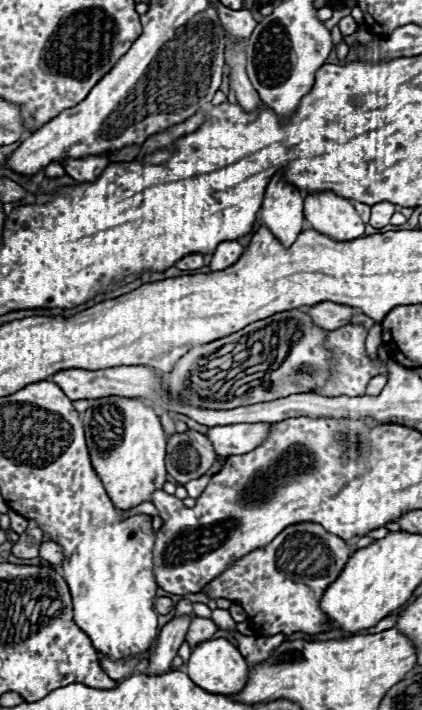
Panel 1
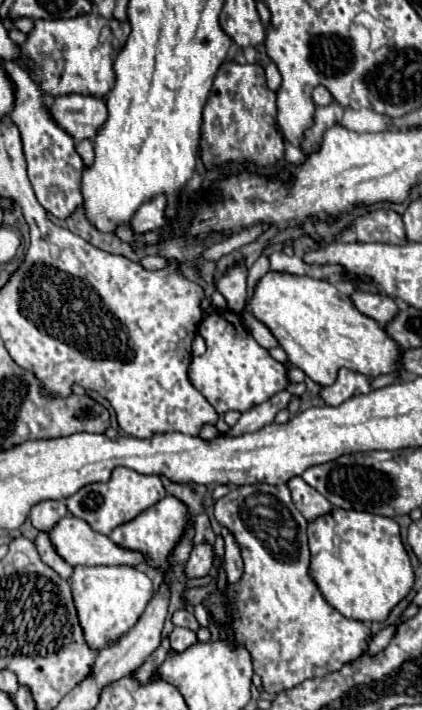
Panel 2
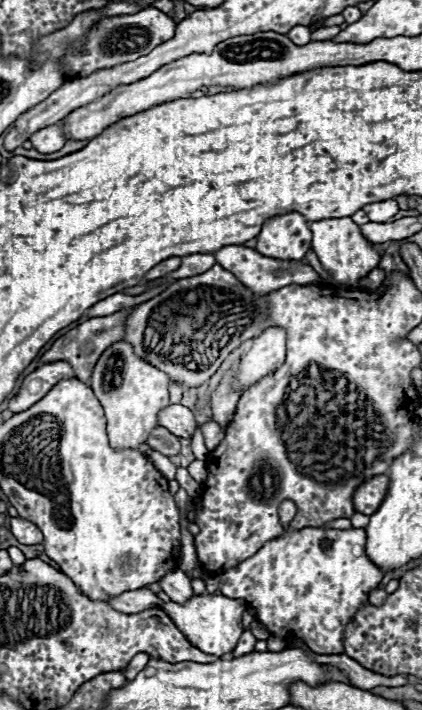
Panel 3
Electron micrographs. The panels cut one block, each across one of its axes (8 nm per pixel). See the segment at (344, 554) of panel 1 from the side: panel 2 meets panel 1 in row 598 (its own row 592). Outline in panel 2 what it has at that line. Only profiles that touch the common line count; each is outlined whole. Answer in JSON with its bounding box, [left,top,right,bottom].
[206,484,370,694]

